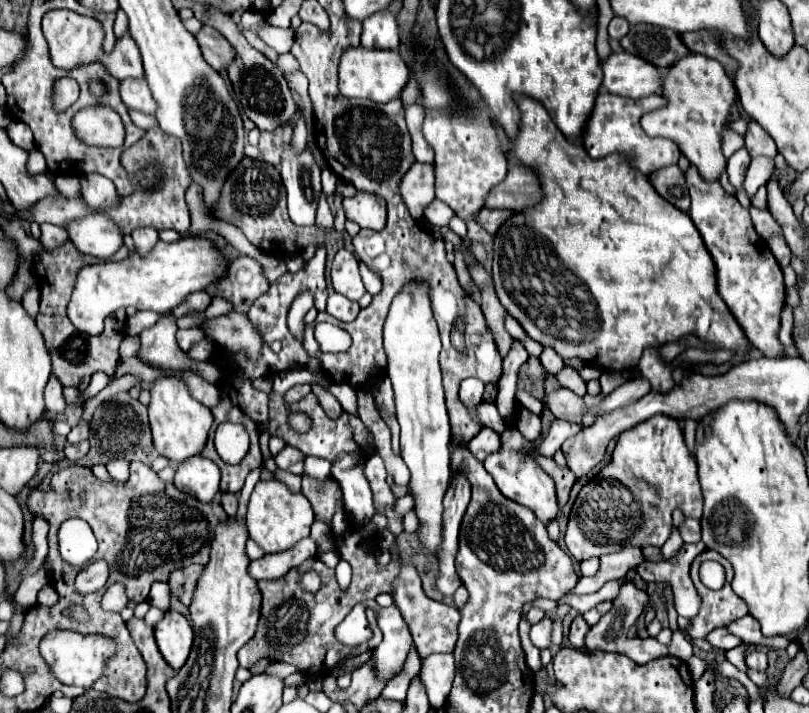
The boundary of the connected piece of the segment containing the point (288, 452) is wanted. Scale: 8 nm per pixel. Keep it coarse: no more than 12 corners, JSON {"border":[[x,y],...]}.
{"border":[[291,446],[275,456],[281,470],[303,474],[305,454]]}

